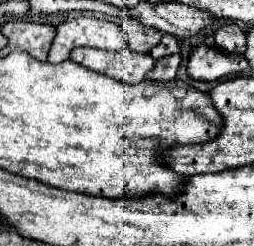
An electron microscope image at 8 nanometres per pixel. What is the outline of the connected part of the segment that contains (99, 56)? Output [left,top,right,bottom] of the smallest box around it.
[70,47,156,85]

